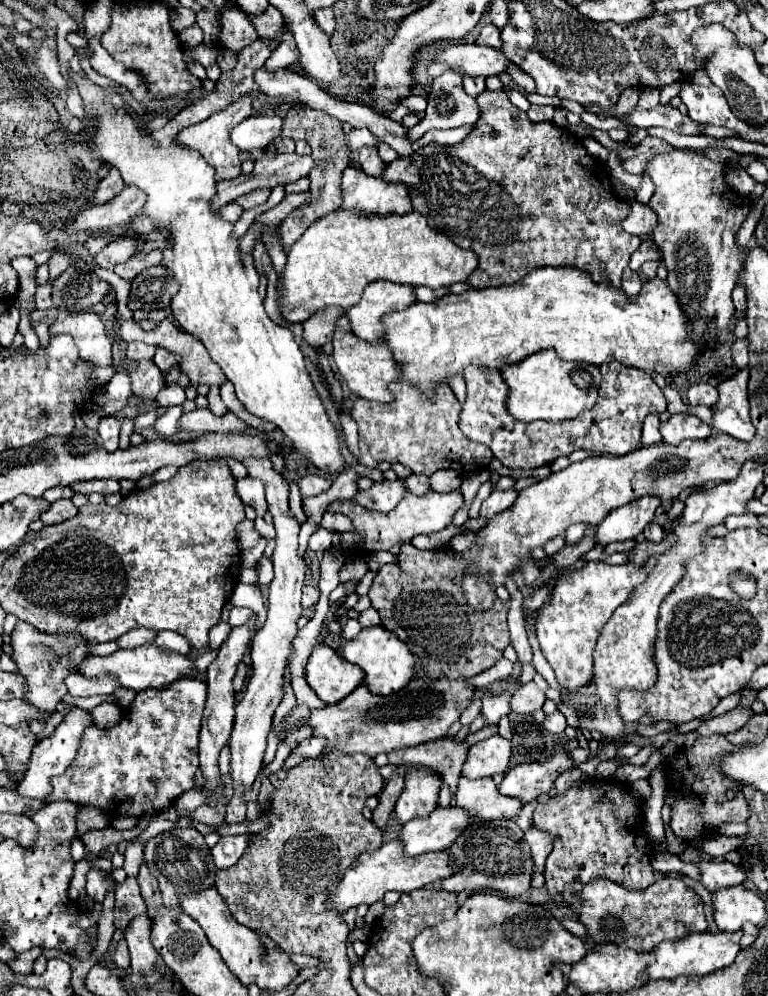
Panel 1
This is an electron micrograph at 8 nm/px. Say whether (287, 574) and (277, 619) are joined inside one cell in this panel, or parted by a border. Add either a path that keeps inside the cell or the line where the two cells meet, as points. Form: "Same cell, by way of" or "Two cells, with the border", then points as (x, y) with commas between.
Same cell, by way of (284, 610)

